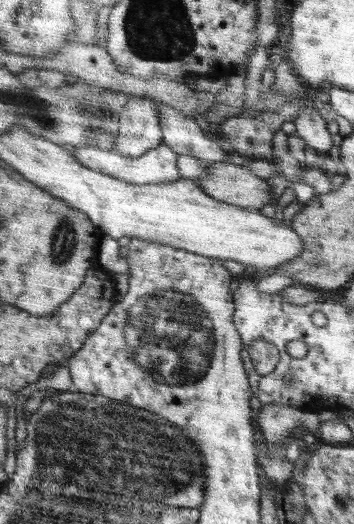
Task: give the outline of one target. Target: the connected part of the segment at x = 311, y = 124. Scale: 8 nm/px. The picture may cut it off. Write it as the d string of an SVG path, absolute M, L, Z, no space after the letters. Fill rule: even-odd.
M304 105L293 123L296 125L295 135L298 138L302 138L306 145L316 150L321 156L328 155L333 142L327 130L327 122L316 110L306 108Z

